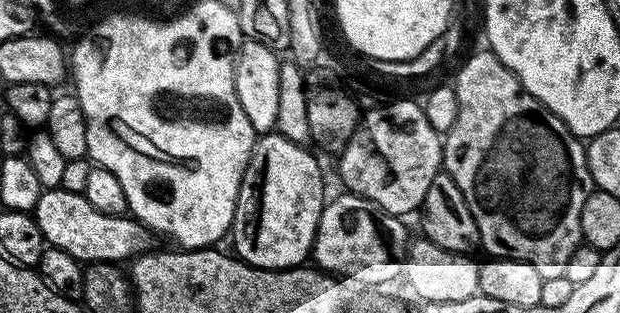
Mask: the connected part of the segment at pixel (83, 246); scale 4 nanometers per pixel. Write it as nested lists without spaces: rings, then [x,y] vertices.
[[[64,188],[47,189],[40,195],[33,211],[36,223],[47,246],[68,251],[79,263],[123,263],[147,252],[151,248],[151,230],[133,216],[104,215],[88,203],[85,193],[73,193]]]

